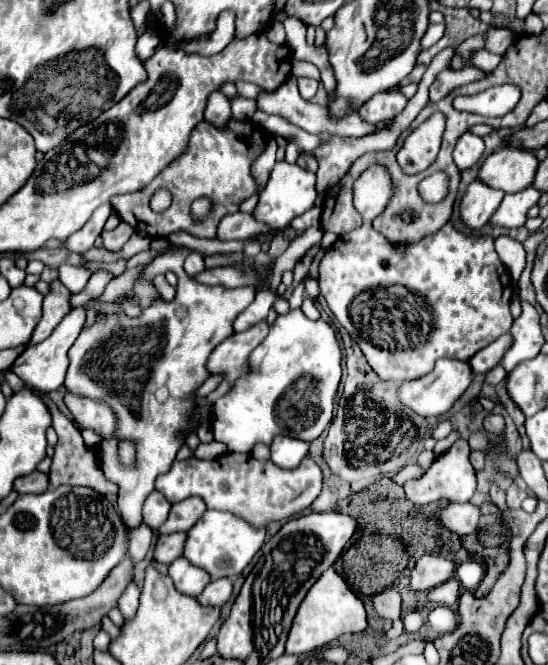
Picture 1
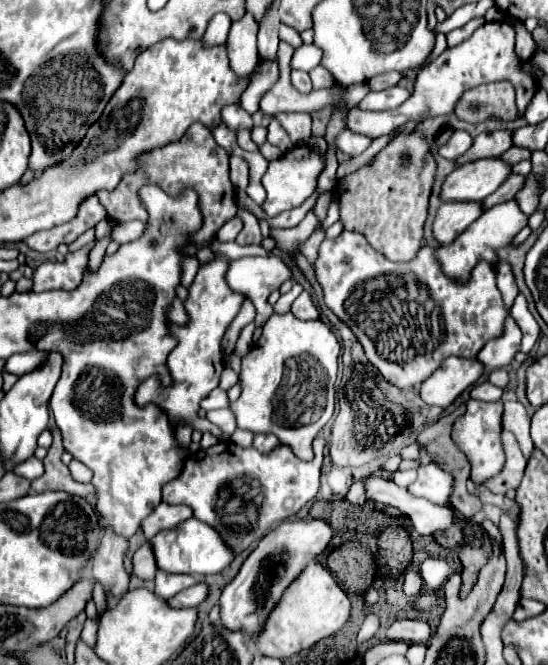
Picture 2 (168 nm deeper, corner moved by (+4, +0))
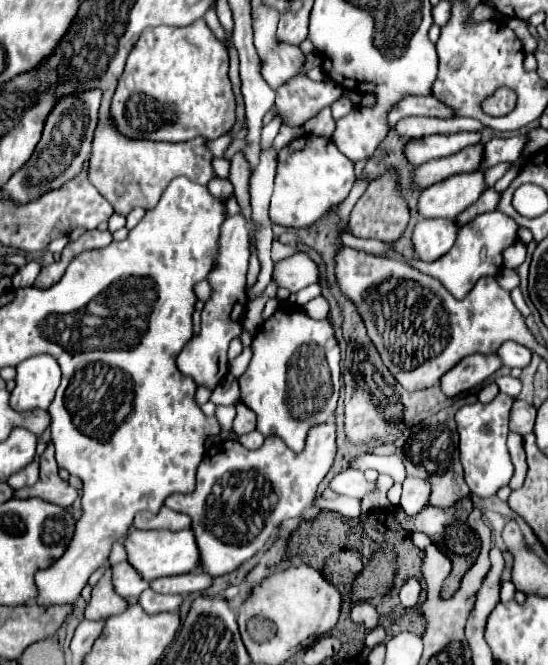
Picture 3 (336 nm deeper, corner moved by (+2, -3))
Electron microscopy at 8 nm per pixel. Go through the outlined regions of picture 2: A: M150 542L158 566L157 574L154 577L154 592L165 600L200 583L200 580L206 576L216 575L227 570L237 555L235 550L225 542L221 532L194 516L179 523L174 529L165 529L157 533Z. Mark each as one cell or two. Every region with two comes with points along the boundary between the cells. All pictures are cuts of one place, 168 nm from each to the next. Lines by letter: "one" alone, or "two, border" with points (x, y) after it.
A: two, border (158, 569), (162, 568), (168, 572), (196, 575), (200, 579)

